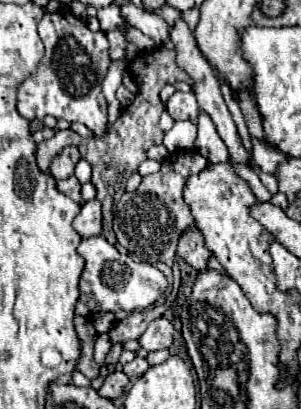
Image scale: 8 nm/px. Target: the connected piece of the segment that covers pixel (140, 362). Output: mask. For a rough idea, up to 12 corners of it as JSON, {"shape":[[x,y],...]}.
{"shape":[[135,357],[123,367],[131,381],[139,379],[149,365],[145,357]]}

